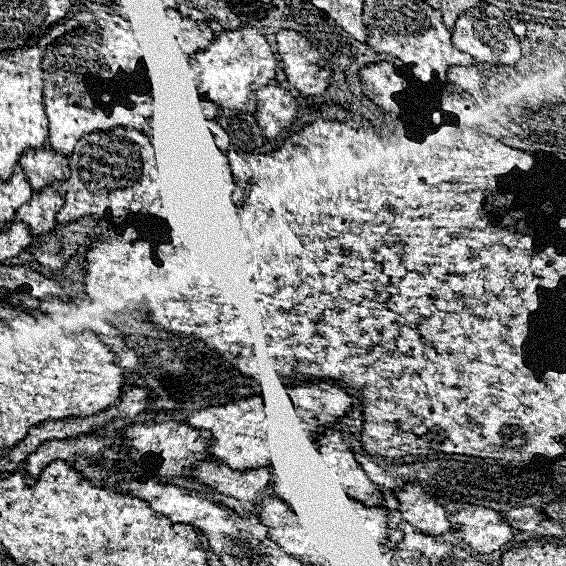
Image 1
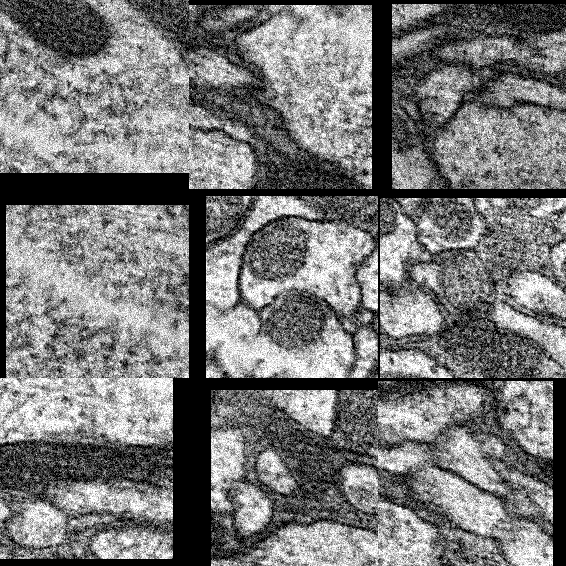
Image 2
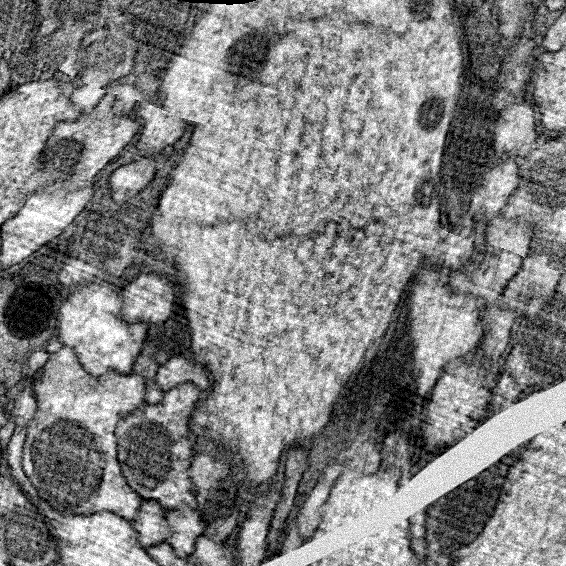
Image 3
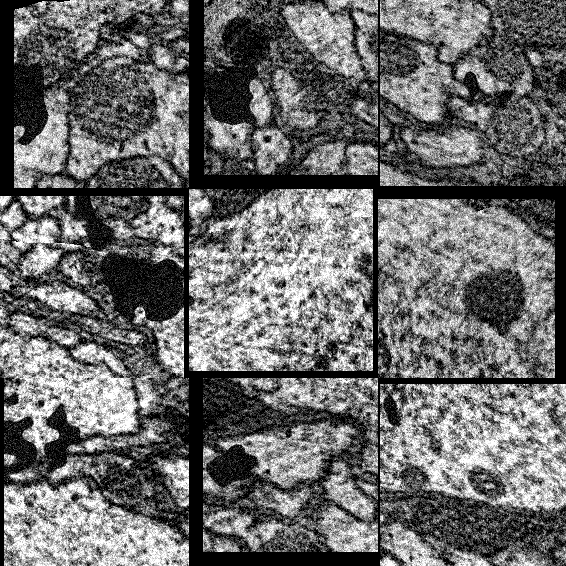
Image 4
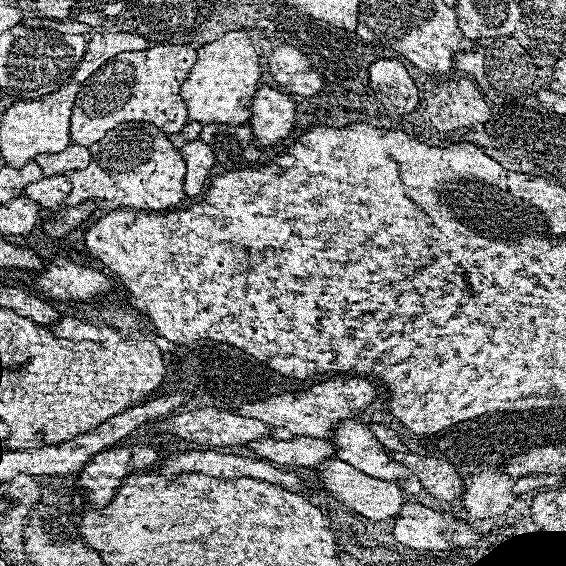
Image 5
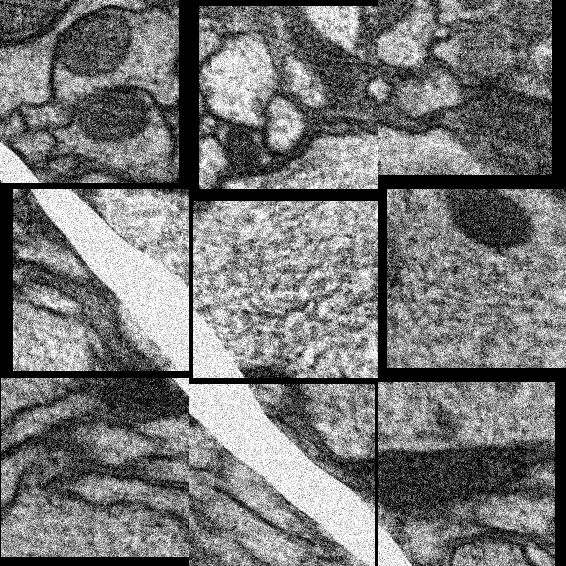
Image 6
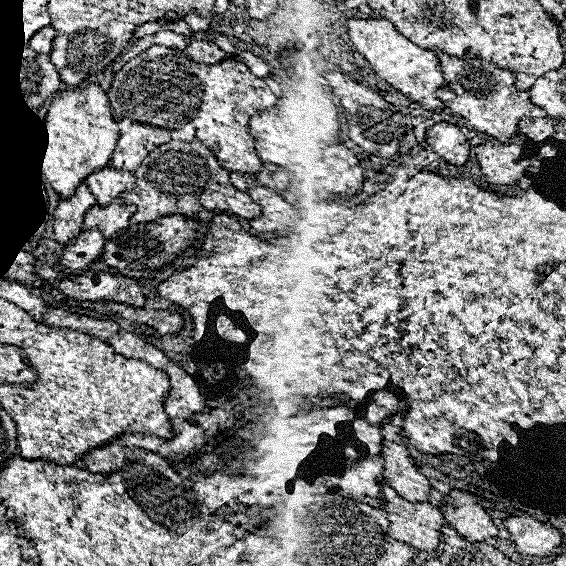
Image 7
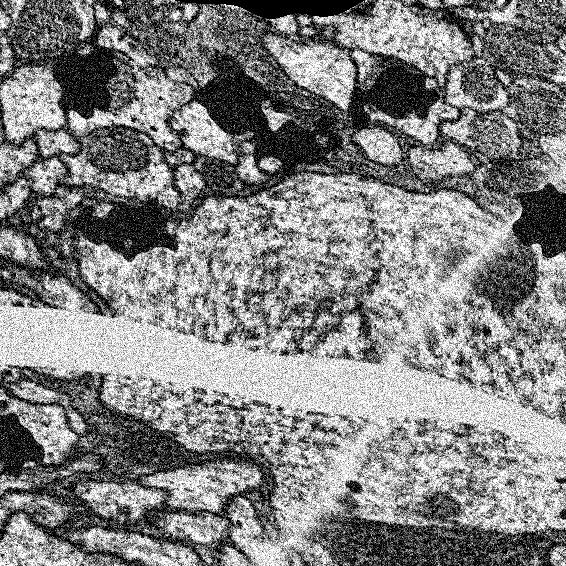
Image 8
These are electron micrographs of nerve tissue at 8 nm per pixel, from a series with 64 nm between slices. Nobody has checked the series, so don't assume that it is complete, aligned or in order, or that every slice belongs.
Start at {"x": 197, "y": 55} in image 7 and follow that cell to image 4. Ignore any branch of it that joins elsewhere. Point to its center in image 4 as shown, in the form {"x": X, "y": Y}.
{"x": 163, "y": 58}

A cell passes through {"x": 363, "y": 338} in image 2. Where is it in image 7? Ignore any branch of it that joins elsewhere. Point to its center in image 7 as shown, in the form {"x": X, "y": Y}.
{"x": 279, "y": 212}

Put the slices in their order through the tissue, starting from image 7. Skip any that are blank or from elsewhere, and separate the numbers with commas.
7, 3, 4, 1, 8, 6, 5, 2

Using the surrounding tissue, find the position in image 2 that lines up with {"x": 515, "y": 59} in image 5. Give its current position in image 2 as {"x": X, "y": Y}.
{"x": 476, "y": 272}

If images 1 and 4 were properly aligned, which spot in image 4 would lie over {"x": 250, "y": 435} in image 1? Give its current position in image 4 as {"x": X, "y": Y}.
{"x": 280, "y": 455}

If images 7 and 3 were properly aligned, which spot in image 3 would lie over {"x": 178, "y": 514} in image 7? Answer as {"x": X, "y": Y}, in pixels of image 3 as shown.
{"x": 482, "y": 486}

